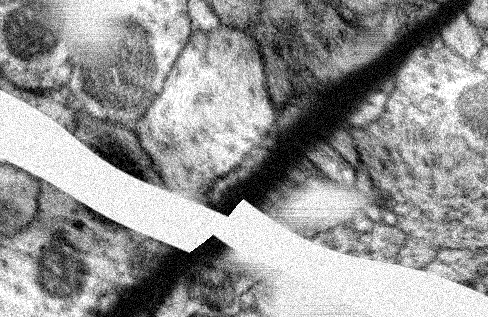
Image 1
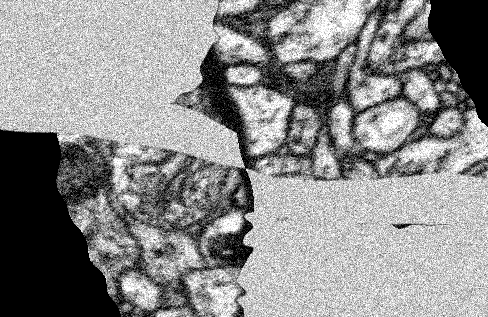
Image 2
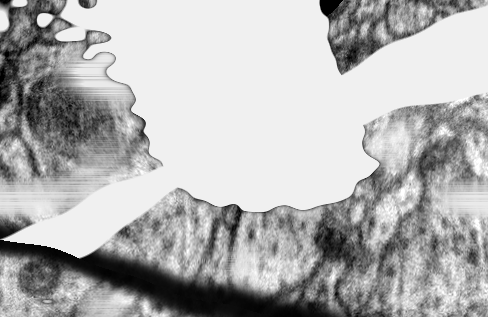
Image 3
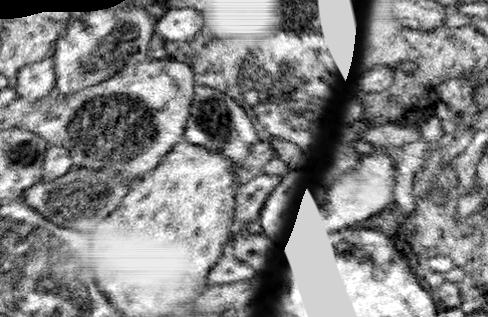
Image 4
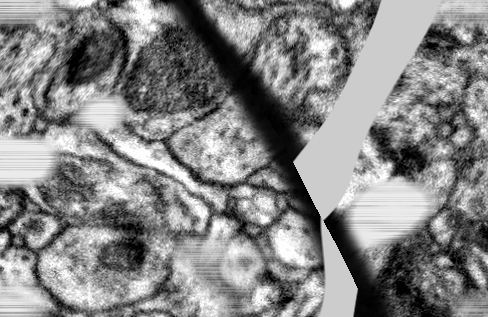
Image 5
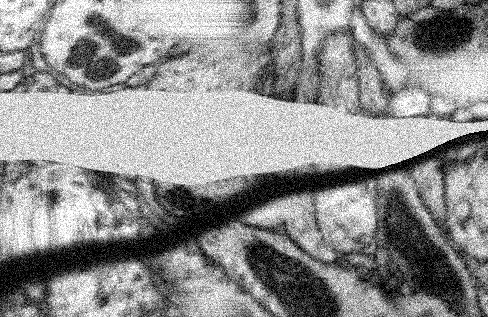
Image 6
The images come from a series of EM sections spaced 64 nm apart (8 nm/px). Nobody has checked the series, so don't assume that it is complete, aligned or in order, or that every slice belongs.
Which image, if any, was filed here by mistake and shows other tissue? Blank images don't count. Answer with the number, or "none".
6

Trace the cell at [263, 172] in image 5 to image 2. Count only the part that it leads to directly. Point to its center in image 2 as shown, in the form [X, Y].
[326, 165]

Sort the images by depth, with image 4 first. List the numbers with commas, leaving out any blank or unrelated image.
4, 2, 5, 3, 1

